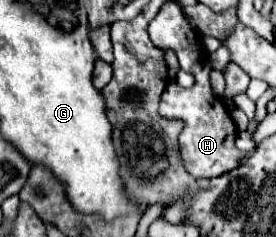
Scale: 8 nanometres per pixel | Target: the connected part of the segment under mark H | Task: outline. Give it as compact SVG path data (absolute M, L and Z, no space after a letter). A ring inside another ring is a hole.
M207 60L197 64L193 68L195 86L193 88L181 88L179 84L169 84L163 92L159 112L165 118L177 118L185 126L179 134L179 148L181 158L185 162L185 170L193 178L213 178L221 176L241 164L243 152L235 148L235 124L229 116L229 110L221 98L217 98L207 82L207 76L211 72L211 66Z

